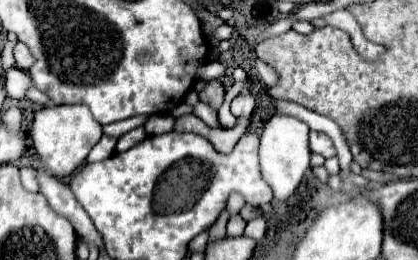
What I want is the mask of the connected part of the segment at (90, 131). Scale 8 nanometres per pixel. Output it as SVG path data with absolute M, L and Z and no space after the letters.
M54 105L42 107L34 115L30 135L34 141L34 149L42 157L48 171L56 177L68 177L86 161L90 149L100 141L102 125L92 119L86 105Z

